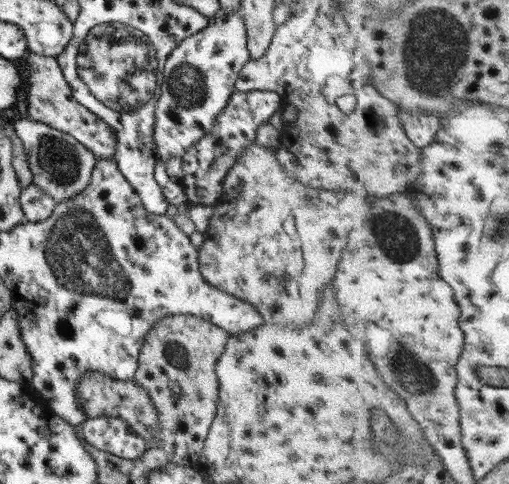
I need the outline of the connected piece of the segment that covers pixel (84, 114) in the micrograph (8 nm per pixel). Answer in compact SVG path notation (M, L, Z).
M30 52L19 59L23 66L21 93L25 94L27 113L30 120L44 123L57 131L67 133L86 147L97 160L113 160L115 136L98 117L87 111L71 97L71 92L55 58L37 55Z

